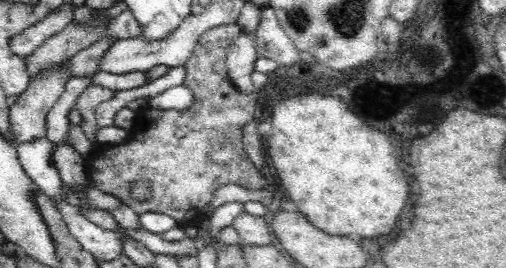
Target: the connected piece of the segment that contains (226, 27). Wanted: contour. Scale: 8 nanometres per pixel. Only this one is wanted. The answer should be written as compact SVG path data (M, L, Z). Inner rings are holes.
M236 23L218 25L205 32L198 40L192 56L185 64L186 80L184 84L194 93L196 104L192 110L160 110L150 108L150 118L142 126L137 124L131 129L127 142L116 145L96 146L85 159L86 170L90 184L100 192L111 194L134 212L158 212L171 216L178 224L192 227L194 223L203 218L209 209L214 193L226 184L236 184L246 190L260 190L266 186L266 179L254 167L250 157L243 147L243 127L254 120L256 100L258 94L238 93L228 77L226 66L226 53L230 45L241 35ZM137 180L150 183L150 198L138 202L131 196L131 186Z

